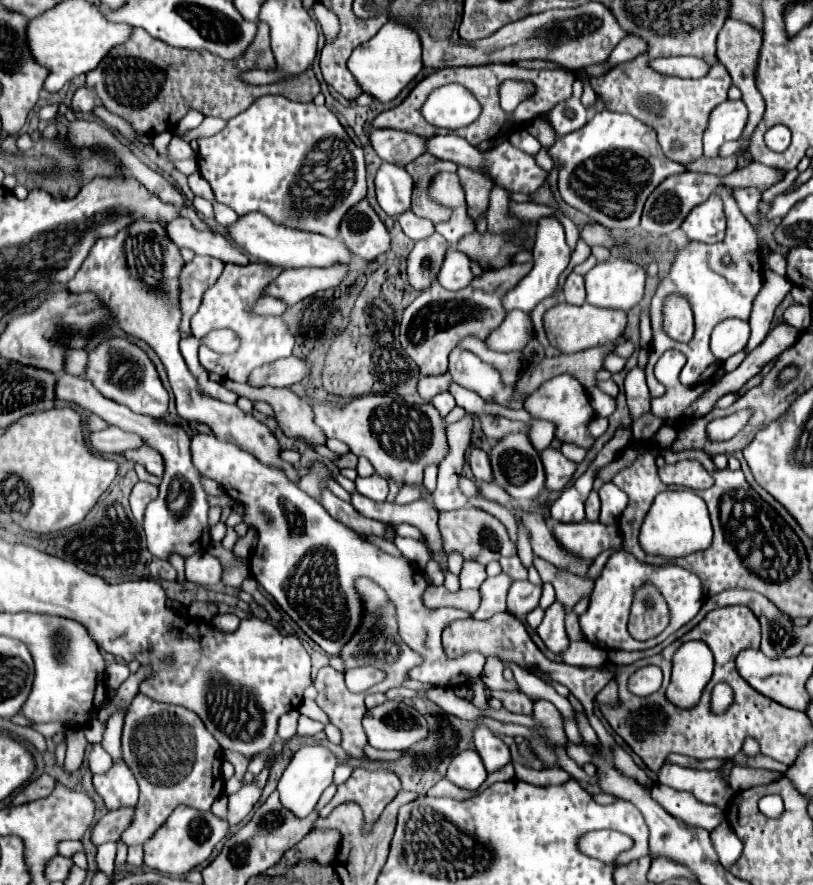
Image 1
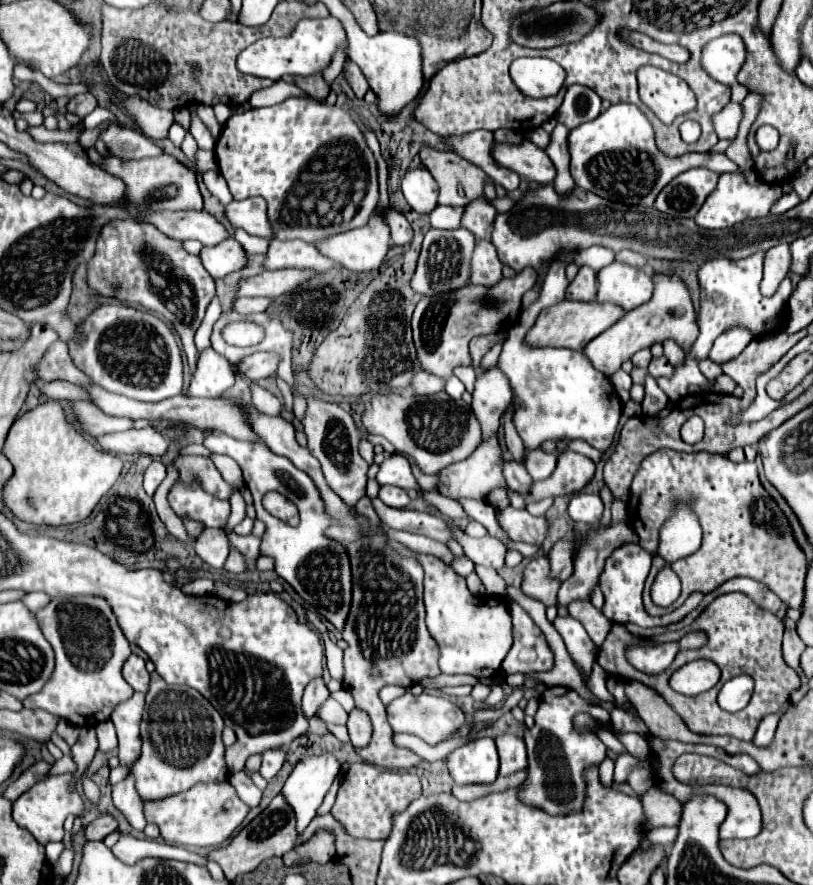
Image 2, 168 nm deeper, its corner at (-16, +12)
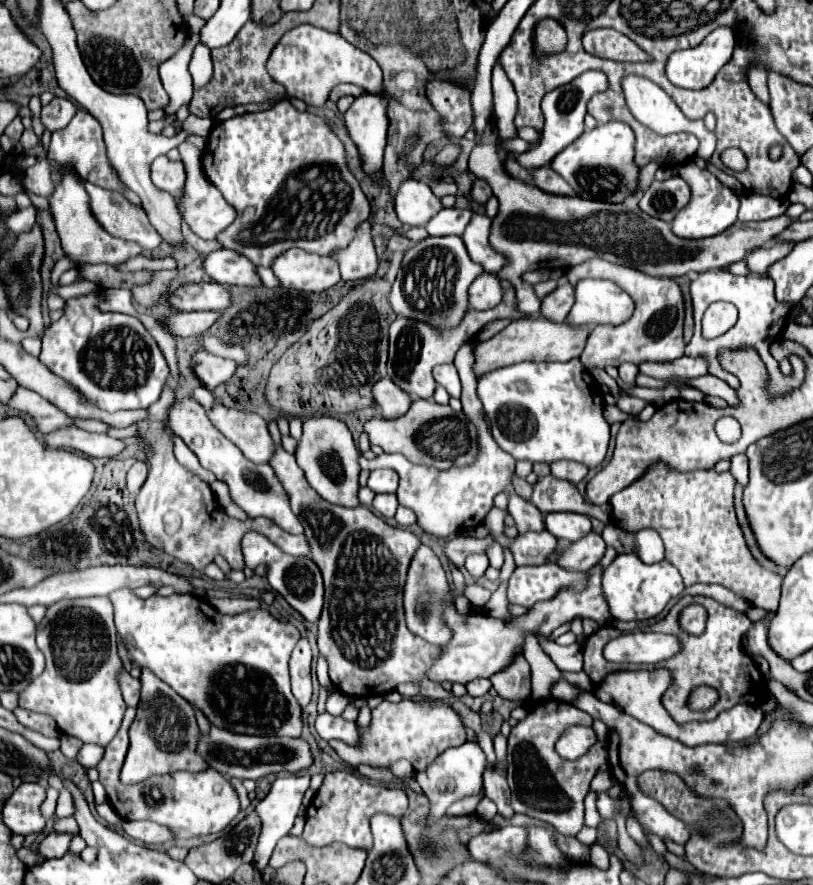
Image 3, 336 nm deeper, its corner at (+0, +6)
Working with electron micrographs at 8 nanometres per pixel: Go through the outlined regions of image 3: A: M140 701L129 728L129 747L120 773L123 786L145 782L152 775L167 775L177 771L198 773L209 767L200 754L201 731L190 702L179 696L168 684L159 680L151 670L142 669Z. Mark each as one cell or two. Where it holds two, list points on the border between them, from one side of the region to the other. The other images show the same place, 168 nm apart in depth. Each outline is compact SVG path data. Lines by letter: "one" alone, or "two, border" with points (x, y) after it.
A: one

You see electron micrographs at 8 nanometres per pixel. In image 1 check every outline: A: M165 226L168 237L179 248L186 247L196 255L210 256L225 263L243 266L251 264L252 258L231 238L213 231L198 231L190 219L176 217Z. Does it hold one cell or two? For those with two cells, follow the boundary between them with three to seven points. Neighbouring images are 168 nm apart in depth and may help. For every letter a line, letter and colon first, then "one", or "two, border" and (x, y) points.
A: one

